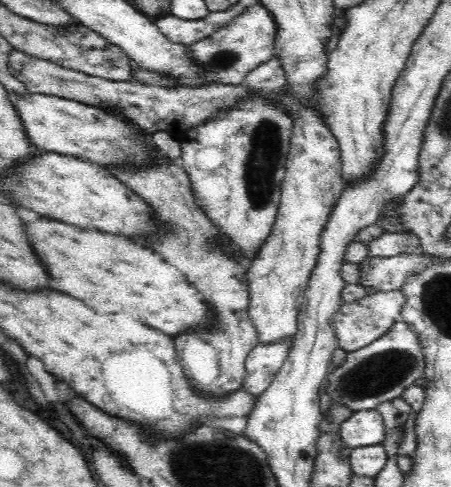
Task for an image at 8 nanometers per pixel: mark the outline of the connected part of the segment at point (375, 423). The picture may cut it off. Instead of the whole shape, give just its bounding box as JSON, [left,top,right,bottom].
[340,409,386,448]

